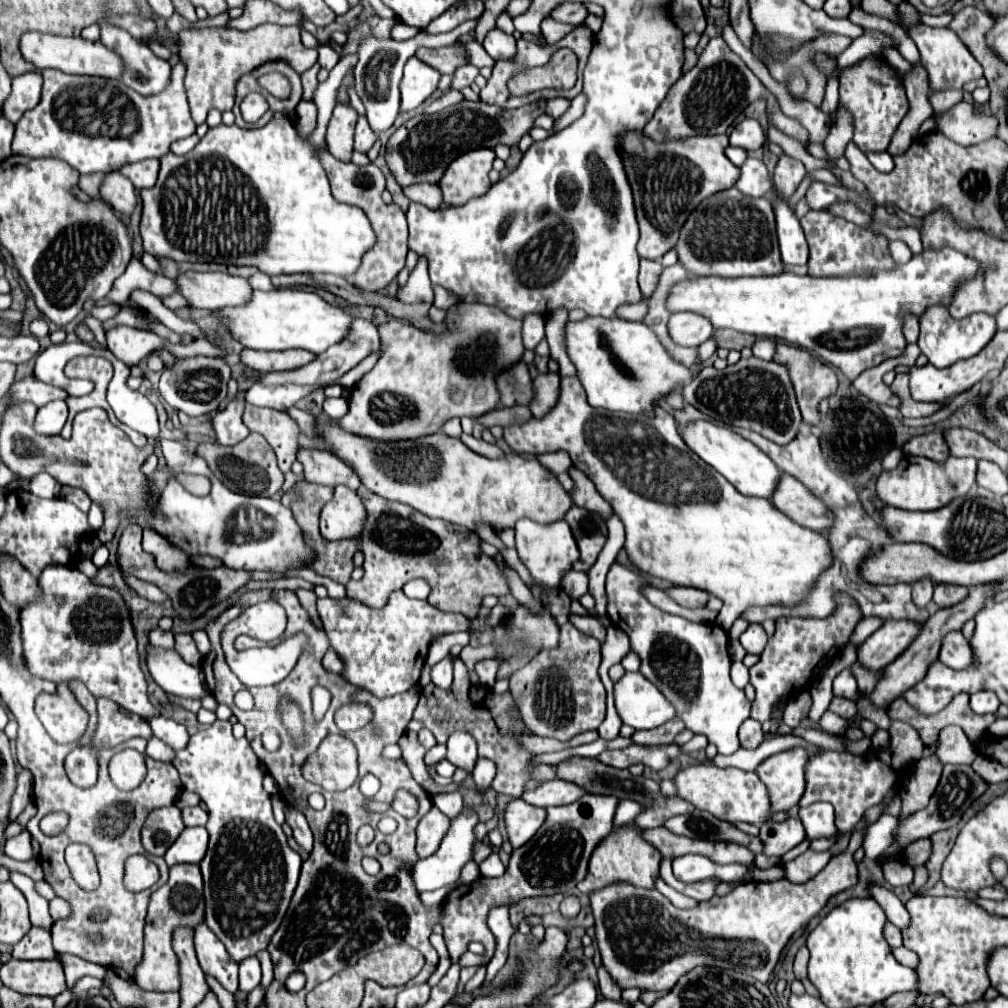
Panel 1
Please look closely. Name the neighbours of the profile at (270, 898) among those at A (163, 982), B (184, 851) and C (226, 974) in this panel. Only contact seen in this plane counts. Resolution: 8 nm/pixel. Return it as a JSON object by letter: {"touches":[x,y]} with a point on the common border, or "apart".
{"A":{"touches":[203,892]},"B":{"touches":[207,843]},"C":{"touches":[221,942]}}

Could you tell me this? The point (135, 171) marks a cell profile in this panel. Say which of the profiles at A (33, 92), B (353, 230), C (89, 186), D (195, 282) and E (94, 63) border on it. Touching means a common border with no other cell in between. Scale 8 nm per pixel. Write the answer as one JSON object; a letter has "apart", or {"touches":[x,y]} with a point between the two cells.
{"A":"apart","B":{"touches":[156,180]},"C":"apart","D":"apart","E":"apart"}

